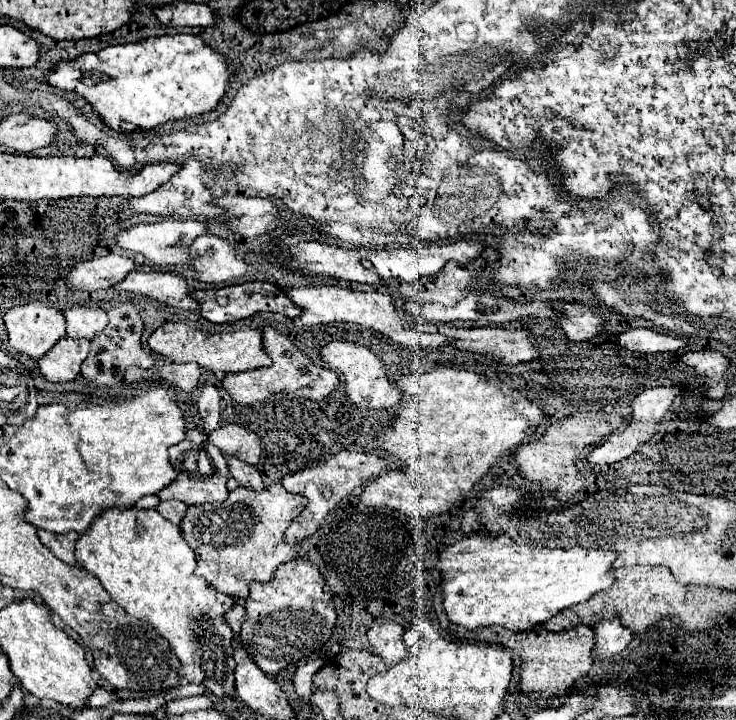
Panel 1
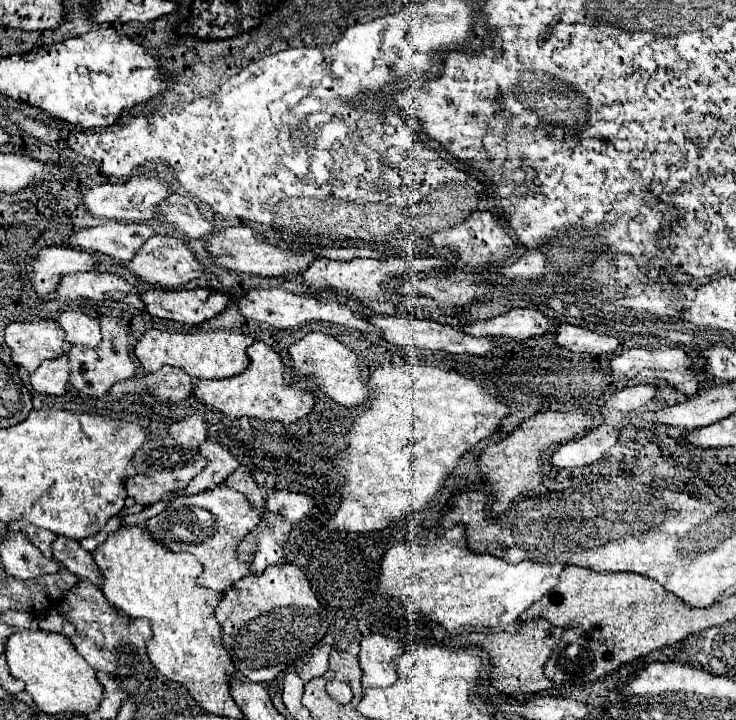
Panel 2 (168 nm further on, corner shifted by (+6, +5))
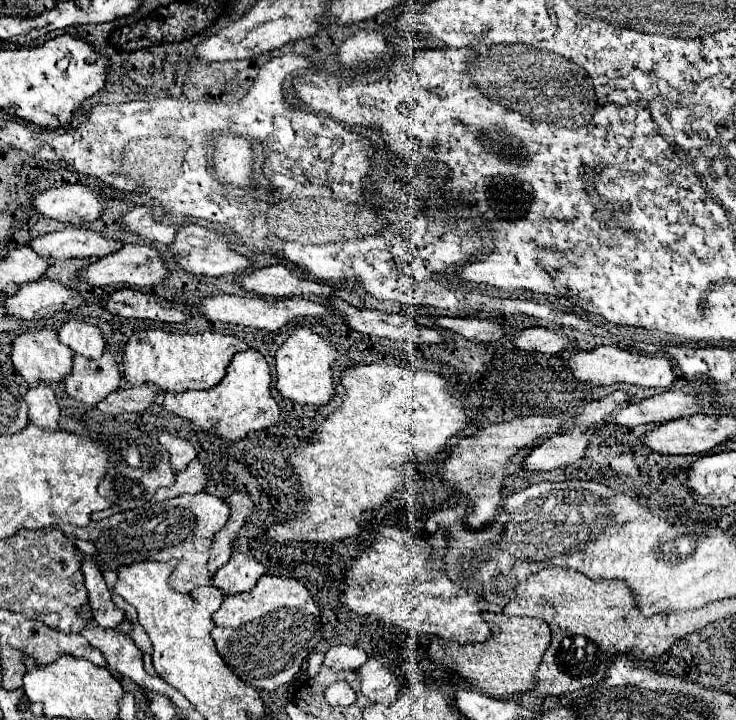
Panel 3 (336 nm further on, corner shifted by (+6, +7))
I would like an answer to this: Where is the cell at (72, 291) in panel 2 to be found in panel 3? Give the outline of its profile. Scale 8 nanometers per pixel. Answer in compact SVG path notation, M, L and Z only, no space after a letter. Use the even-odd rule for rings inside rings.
M43 278L23 284L23 288L19 288L13 296L7 296L5 314L17 320L41 320L51 318L57 312L69 312L77 306L83 306L79 294L55 280Z

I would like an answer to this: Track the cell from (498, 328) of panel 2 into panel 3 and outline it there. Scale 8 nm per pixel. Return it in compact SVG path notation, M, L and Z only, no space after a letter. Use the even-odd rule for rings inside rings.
M439 316L435 318L435 326L451 330L459 336L463 336L469 342L495 342L499 340L505 330L503 326L499 326L493 320L481 320L481 318L447 318L447 316Z

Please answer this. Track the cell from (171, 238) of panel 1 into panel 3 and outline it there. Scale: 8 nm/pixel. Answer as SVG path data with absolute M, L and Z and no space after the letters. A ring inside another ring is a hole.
M65 228L29 240L29 248L33 248L39 256L47 256L53 260L107 256L119 250L121 246L123 246L121 242L107 240L99 232L83 230L83 228Z

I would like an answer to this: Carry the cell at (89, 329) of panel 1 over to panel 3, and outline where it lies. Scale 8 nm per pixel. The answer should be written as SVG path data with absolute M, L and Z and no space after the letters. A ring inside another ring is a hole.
M67 322L57 332L59 342L69 346L75 354L87 356L87 358L99 358L105 348L105 340L99 328L85 324L85 322Z

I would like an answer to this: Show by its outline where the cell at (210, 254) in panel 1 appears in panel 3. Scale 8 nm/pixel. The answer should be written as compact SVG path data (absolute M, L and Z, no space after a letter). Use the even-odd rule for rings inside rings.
M123 244L119 252L99 258L97 262L83 268L77 276L93 288L103 288L103 286L117 286L117 284L119 286L153 286L163 282L167 274L169 270L165 260L153 248L145 244Z

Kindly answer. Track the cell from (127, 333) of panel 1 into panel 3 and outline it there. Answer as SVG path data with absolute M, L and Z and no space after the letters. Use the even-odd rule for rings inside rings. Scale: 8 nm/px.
M107 350L99 360L87 360L83 356L75 356L73 358L73 372L65 378L65 392L67 396L71 396L77 402L95 406L97 402L101 402L109 392L117 390L121 382L121 374L119 374L119 366L115 362L115 356Z

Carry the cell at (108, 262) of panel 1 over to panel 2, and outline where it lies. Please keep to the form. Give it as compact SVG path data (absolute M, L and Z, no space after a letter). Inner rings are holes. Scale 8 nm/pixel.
M43 248L37 256L37 262L33 266L33 286L39 294L49 294L59 286L59 278L63 274L75 274L75 272L91 272L97 268L97 260L93 254L85 250L75 248Z

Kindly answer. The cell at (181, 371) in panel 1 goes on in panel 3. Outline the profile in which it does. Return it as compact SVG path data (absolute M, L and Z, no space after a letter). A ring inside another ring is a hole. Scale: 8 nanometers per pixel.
M139 386L139 388L127 388L127 390L115 390L105 400L101 400L95 408L103 414L123 414L123 412L141 412L155 404L161 390Z

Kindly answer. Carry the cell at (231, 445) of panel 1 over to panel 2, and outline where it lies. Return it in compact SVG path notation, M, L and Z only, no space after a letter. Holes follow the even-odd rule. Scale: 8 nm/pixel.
M207 438L201 446L201 454L207 456L209 464L205 466L205 470L193 478L193 482L177 492L177 494L197 494L201 490L207 490L207 488L213 488L215 484L221 484L229 474L233 474L239 466L239 460L237 456L233 456L227 448L223 448L217 440L211 440Z

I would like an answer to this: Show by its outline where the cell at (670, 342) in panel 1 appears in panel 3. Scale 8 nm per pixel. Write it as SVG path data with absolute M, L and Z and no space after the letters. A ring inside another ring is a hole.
M525 328L513 334L513 346L523 352L549 352L557 354L571 346L571 340L559 336L555 330L547 328Z

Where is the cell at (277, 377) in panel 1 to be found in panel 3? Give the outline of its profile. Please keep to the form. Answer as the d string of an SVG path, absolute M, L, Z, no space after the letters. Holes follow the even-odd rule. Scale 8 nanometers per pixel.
M257 350L239 352L227 368L227 376L211 390L189 390L183 394L167 394L163 408L169 414L193 422L199 430L217 438L245 438L249 432L263 430L281 420L279 404L271 396L269 364Z

